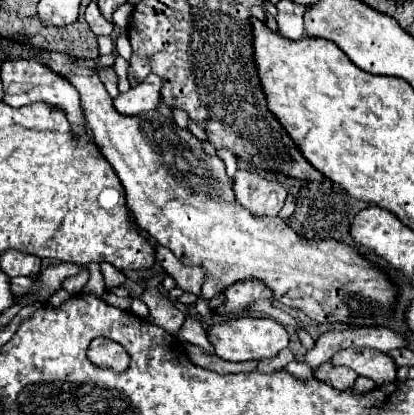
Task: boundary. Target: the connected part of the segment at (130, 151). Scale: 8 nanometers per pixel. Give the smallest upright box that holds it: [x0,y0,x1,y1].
[42,51,396,327]

